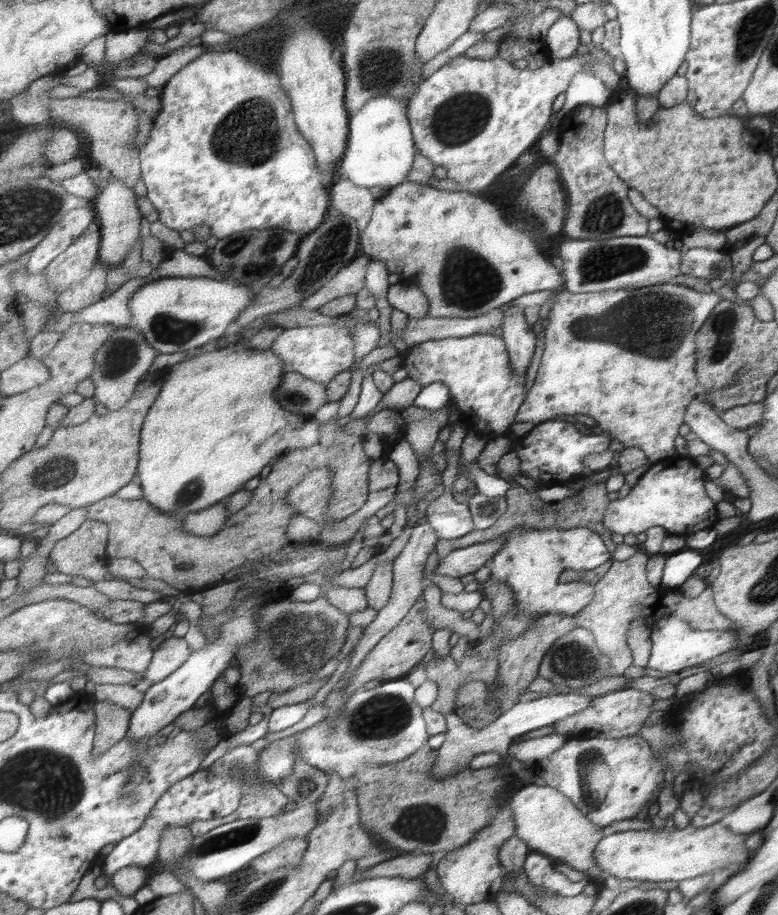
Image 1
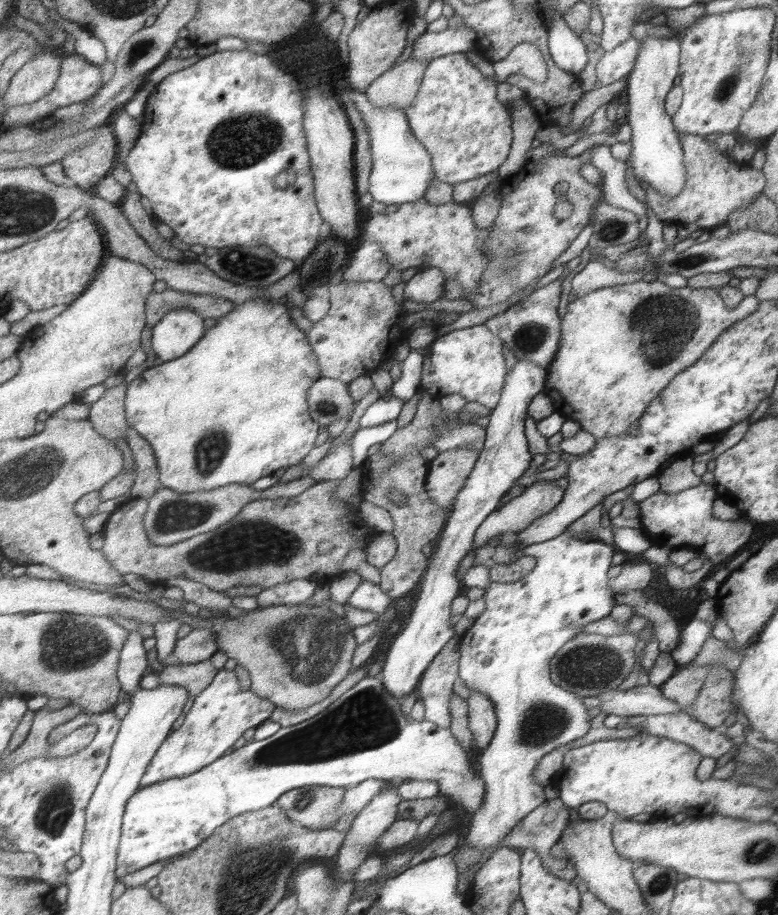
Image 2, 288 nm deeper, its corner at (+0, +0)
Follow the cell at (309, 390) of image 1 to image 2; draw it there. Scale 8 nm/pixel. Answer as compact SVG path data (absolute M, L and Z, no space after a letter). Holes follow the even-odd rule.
M319 378L309 390L309 410L321 426L333 426L333 422L349 418L355 402L349 384L337 378Z

